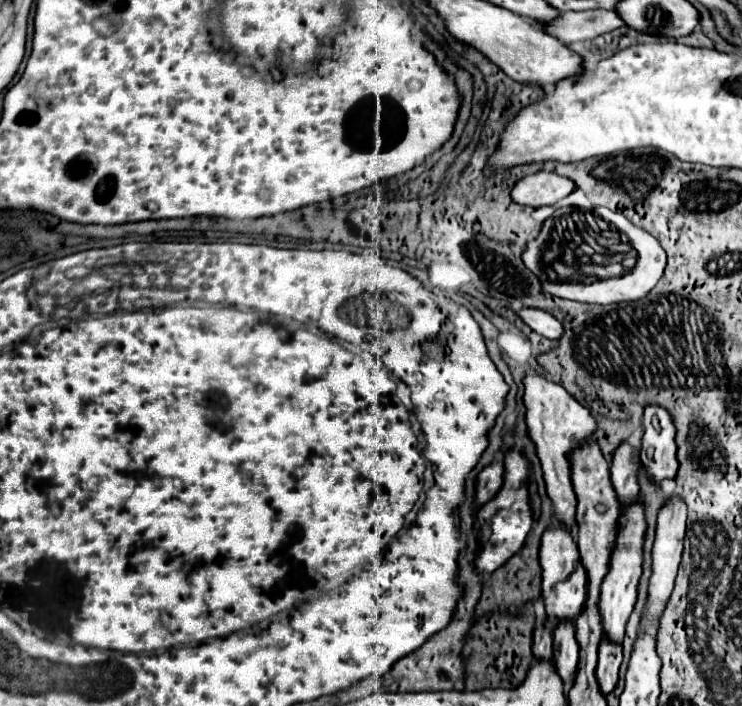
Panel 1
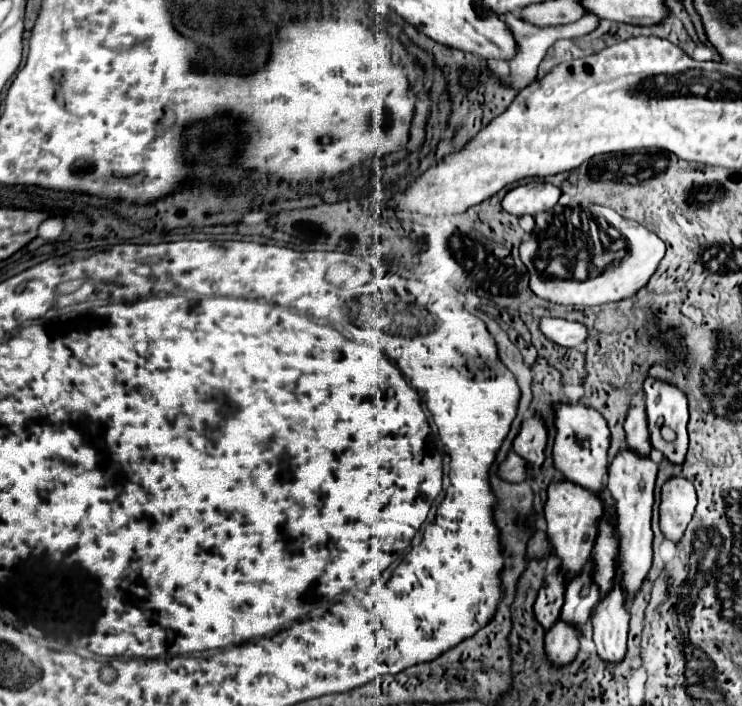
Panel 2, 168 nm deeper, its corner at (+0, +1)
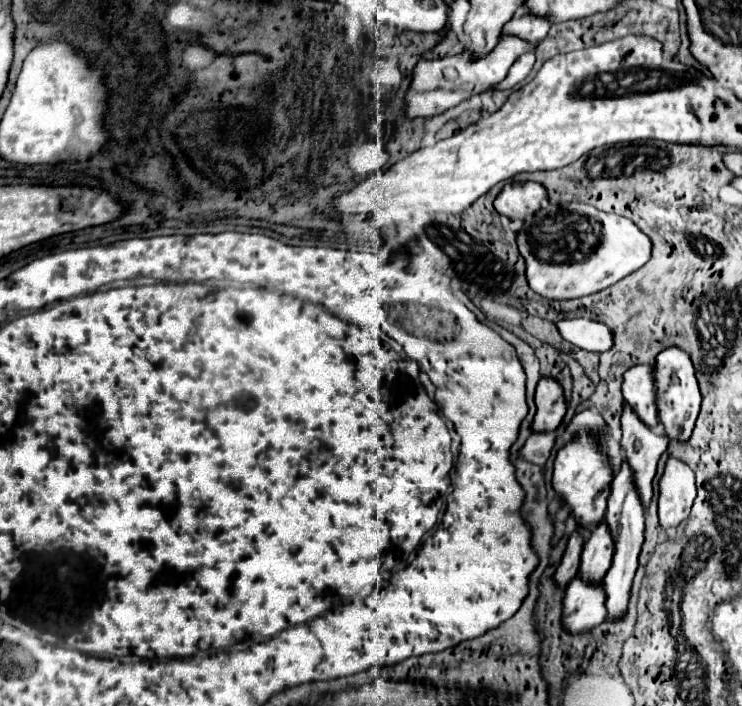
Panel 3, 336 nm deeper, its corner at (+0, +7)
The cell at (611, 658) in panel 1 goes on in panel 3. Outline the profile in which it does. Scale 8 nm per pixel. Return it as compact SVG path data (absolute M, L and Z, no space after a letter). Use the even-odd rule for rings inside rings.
M627 462L621 464L621 470L613 478L605 518L607 518L611 534L615 538L615 556L613 556L613 564L611 564L609 572L603 578L603 588L607 592L609 618L617 618L617 616L623 616L625 610L627 610L629 590L631 590L635 570L637 570L637 556L641 552L643 530L645 530L645 508L639 500L639 492L635 492L635 482L631 480L631 466Z

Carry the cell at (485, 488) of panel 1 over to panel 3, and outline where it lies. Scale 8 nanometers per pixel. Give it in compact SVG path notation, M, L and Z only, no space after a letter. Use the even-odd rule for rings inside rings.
M533 432L527 438L521 454L525 460L543 466L549 458L553 446L555 446L555 432Z

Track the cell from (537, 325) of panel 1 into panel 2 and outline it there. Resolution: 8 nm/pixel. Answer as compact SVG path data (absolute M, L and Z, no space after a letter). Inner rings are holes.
M539 318L539 330L549 338L551 342L567 348L581 346L585 342L587 330L579 322L569 322L563 318Z

